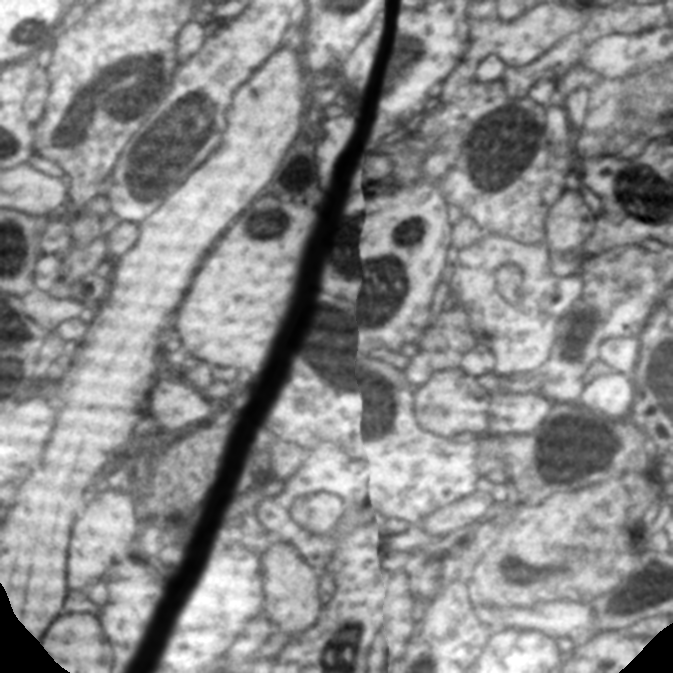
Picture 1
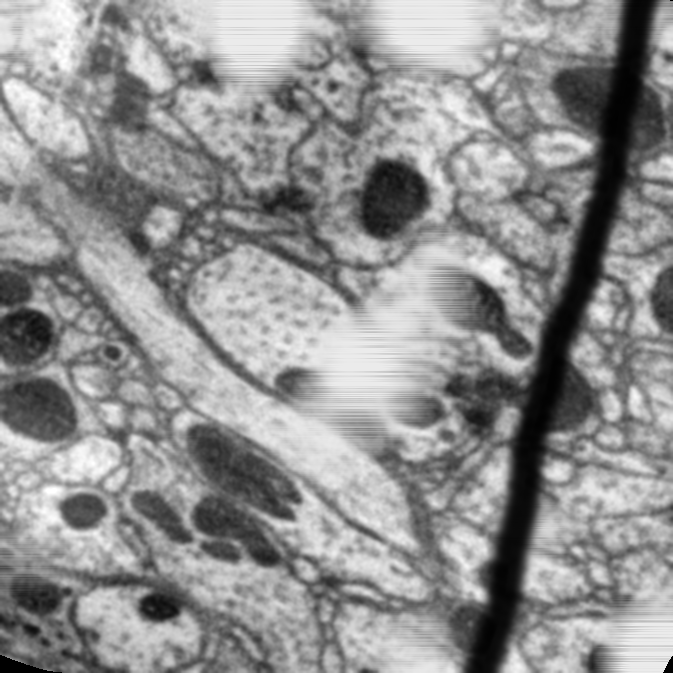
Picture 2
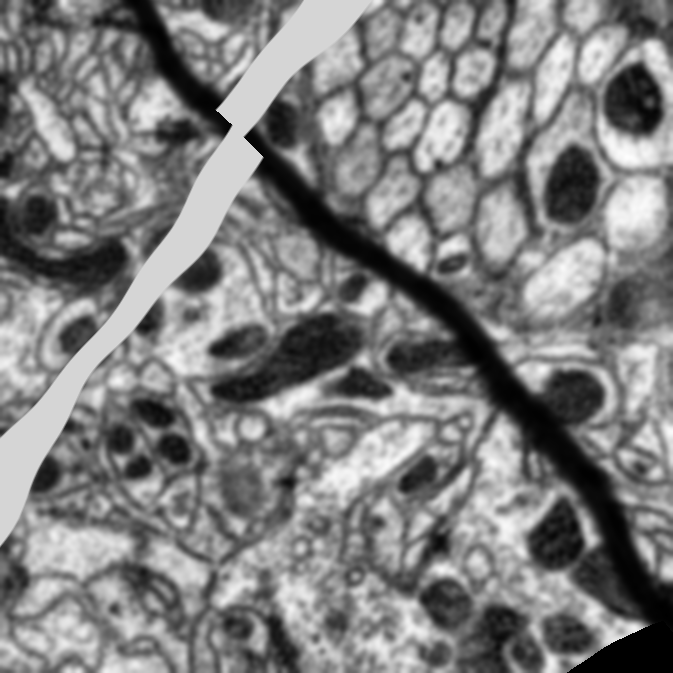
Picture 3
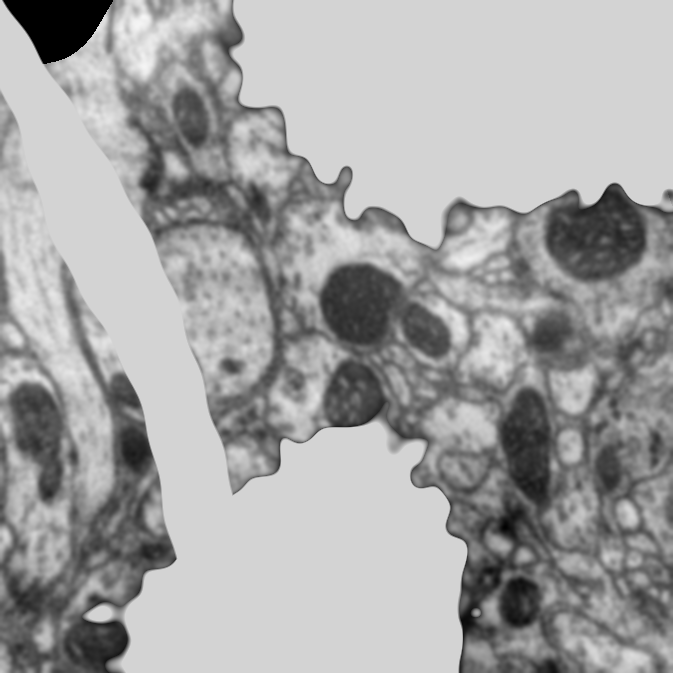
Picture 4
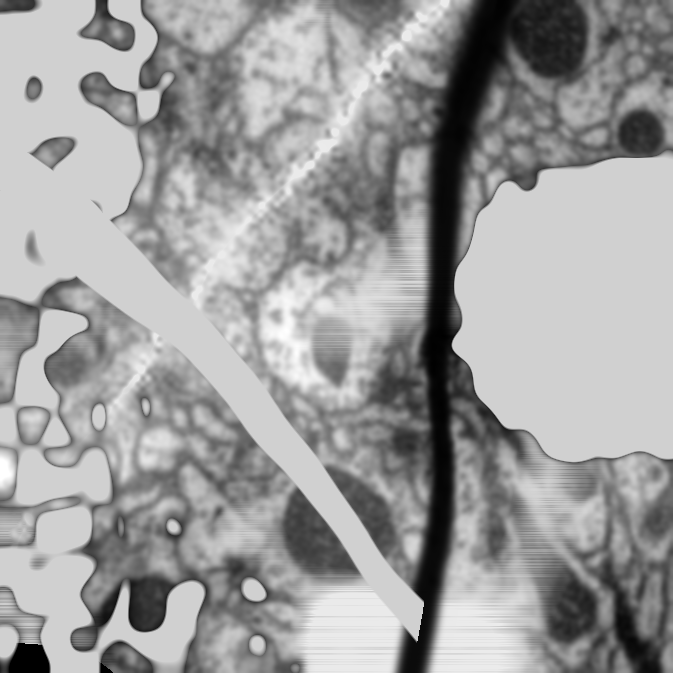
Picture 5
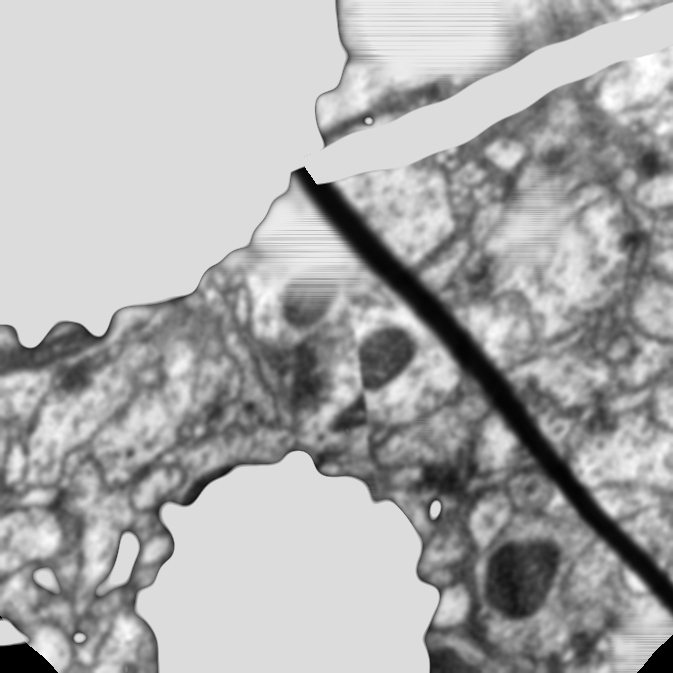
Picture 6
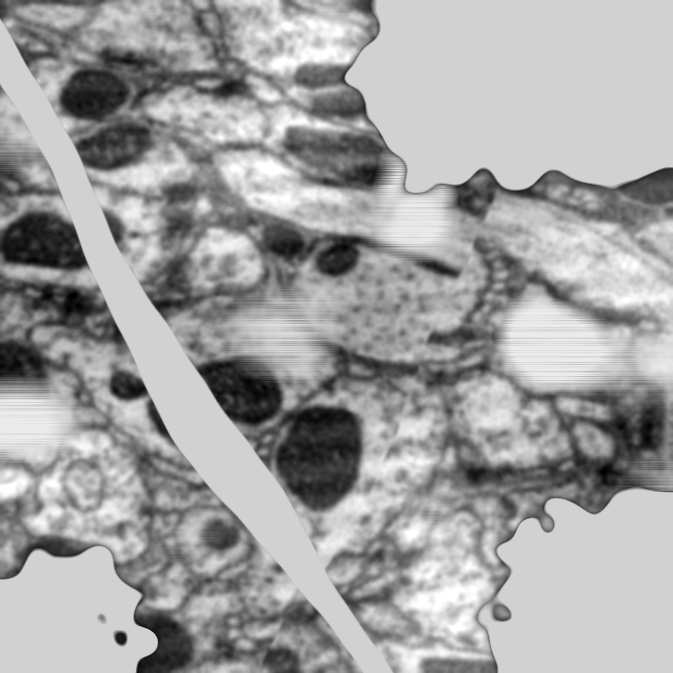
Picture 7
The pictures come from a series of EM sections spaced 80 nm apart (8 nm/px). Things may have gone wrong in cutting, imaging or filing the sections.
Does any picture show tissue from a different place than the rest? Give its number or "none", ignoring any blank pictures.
3

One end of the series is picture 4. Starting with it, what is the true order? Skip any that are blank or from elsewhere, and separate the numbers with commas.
4, 7, 1, 2, 6, 5

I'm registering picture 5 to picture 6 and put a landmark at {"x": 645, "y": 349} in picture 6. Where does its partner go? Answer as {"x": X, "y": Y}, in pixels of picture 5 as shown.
{"x": 179, "y": 59}

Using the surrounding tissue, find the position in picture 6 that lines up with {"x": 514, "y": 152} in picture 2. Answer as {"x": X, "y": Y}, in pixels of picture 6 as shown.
{"x": 501, "y": 471}

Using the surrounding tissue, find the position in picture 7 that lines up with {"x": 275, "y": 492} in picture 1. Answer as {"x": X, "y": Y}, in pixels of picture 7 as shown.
{"x": 478, "y": 493}

